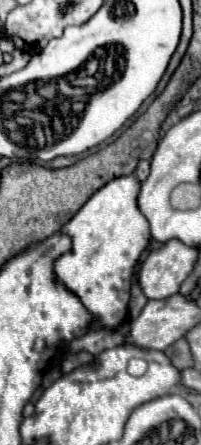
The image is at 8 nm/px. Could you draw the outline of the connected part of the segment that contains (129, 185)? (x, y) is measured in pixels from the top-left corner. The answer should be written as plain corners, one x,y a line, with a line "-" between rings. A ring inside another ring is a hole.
134,176
110,180
94,192
76,216
60,230
60,234
66,234
72,240
72,248
54,260
54,280
76,294
84,308
94,316
90,330
112,330
128,320
132,276
150,240
148,220
136,206
138,188
140,182

